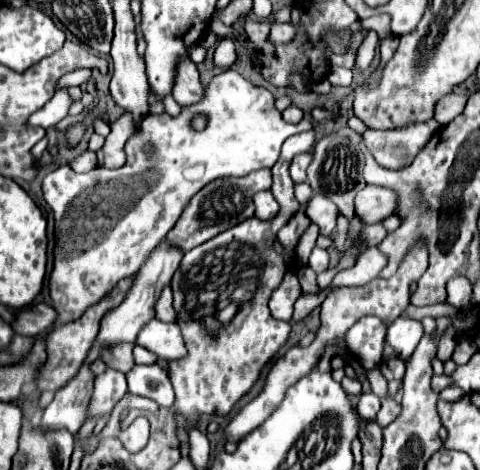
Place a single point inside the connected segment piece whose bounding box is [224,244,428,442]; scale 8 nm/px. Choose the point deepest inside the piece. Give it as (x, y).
(384, 297)

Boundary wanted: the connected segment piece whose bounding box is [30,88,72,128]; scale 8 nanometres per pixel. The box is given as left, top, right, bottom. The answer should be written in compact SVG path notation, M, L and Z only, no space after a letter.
M58 88L58 92L52 96L52 100L42 110L38 110L36 114L30 116L30 124L50 128L50 126L58 124L62 118L66 118L70 104L72 104L72 98L68 94L68 88Z

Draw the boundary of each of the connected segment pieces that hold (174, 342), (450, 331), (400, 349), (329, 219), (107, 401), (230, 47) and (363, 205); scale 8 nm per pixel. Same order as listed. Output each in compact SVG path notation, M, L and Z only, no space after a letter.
M156 318L150 320L142 328L136 342L140 346L152 350L154 354L158 354L158 358L164 362L184 358L184 354L186 354L186 346L184 346L184 338L180 334L180 326L178 324L166 324L166 322L160 322Z
M451 324L442 335L437 352L437 356L439 356L441 361L444 362L448 360L448 358L451 359L457 343L457 335L458 332L453 324Z
M400 316L390 328L388 328L388 344L394 348L396 358L410 358L414 348L418 346L420 338L424 336L424 328L420 320Z
M318 194L318 196L310 198L304 214L308 214L310 222L320 228L320 234L328 236L336 226L338 208L330 198L324 198L324 194Z
M106 370L104 374L96 376L94 384L94 396L88 406L88 420L100 418L104 414L110 414L116 402L126 394L126 376L116 370Z
M226 36L220 40L216 54L214 54L214 64L220 68L230 68L236 60L235 42L232 37Z
M366 186L356 196L356 214L364 224L376 224L396 212L396 192L378 186Z

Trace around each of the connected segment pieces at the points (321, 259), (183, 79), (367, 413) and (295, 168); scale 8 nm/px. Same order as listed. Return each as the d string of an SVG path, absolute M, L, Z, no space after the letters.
M314 248L312 256L310 256L308 266L310 266L316 274L324 272L324 270L326 270L326 266L328 266L328 252L326 252L326 250L320 250L320 248Z
M190 58L180 62L180 70L176 70L176 86L172 88L172 96L180 106L196 104L204 94L204 86L198 78L198 68Z
M362 394L360 400L358 400L358 406L356 406L356 412L362 416L362 418L368 418L368 420L374 420L376 418L376 412L380 410L380 398L376 394Z
M300 154L292 160L290 176L292 176L294 182L304 182L306 180L306 168L308 168L310 160L312 160L312 154Z

